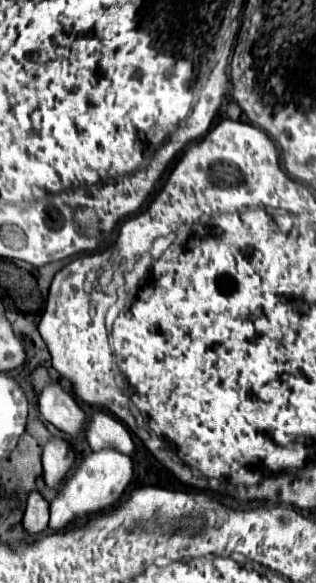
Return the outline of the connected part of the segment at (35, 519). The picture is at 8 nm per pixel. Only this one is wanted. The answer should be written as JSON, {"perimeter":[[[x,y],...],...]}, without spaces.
{"perimeter":[[[30,492],[28,506],[24,512],[24,530],[28,534],[40,534],[48,528],[48,502],[40,496],[40,492]]]}

